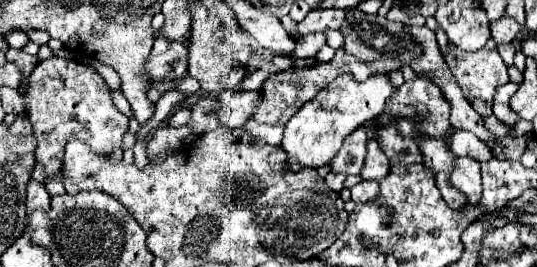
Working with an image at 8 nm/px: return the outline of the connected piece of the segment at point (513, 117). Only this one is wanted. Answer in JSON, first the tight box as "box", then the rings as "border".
{"box":[493,83,519,123],"border":[[[505,83],[503,87],[497,87],[497,93],[495,93],[495,99],[493,99],[493,115],[501,121],[507,121],[507,123],[513,123],[513,121],[519,121],[519,115],[509,107],[509,97],[517,91],[517,85],[515,83]]]}

